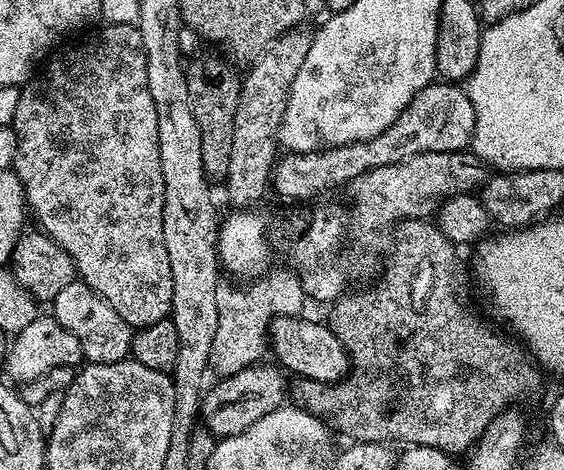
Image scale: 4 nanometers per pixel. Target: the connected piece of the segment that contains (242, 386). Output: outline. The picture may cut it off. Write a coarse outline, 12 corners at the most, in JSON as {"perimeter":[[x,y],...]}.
{"perimeter":[[278,364],[250,365],[204,392],[216,439],[241,435],[288,400]]}

